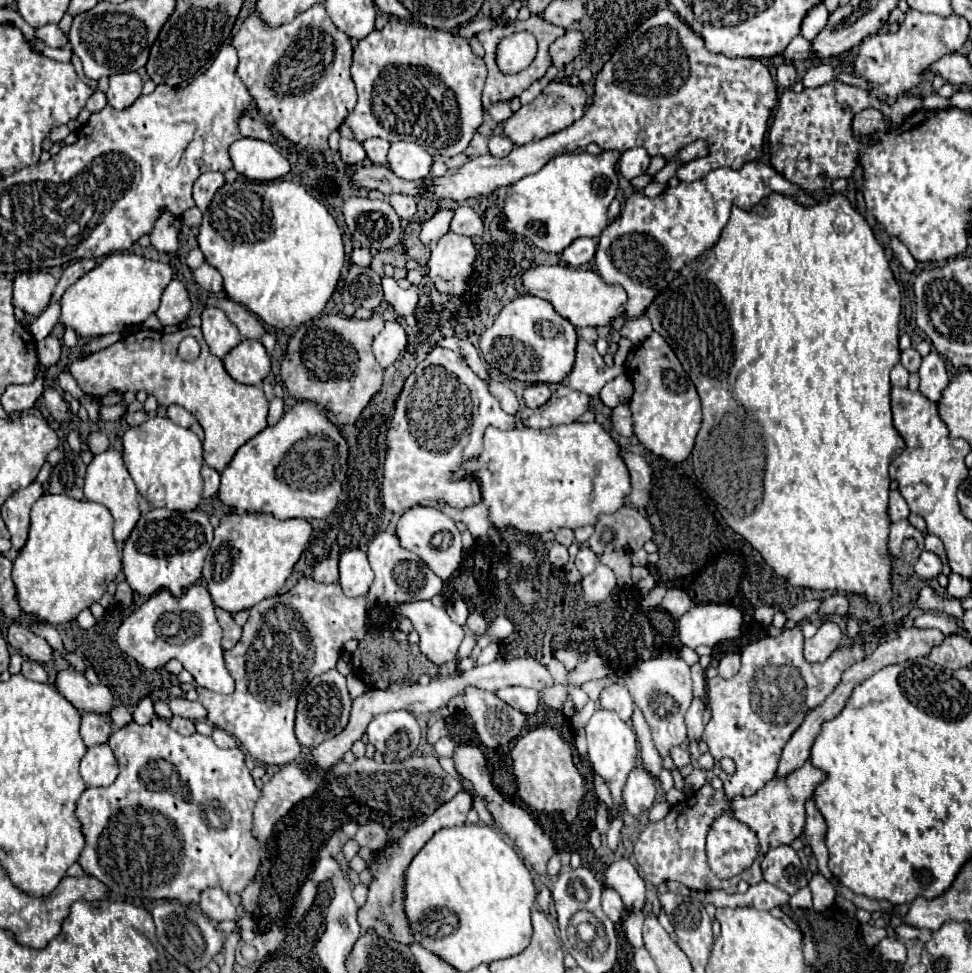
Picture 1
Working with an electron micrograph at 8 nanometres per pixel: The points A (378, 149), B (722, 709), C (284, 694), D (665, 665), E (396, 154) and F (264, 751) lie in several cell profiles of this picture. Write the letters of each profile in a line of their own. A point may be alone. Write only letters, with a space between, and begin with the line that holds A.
A
B
C F
D
E

